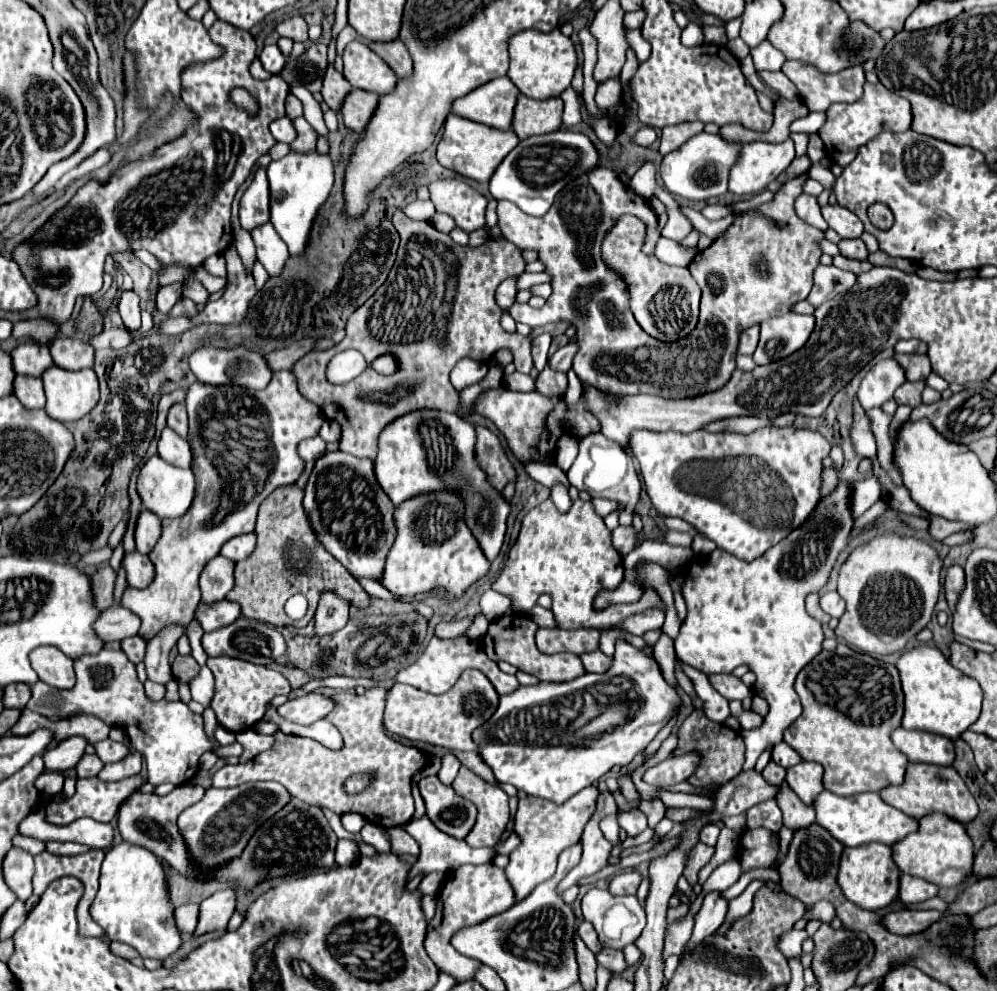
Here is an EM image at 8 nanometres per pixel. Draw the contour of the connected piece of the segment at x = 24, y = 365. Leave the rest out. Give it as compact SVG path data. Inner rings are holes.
M20 343L10 351L12 357L12 369L16 375L32 375L40 377L44 369L52 365L52 357L48 347L36 345L36 343Z

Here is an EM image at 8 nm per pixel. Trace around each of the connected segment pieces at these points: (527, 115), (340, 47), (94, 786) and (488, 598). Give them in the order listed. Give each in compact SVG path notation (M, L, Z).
M518 95L518 103L514 109L514 119L512 119L512 131L520 139L552 133L562 123L562 107L564 103L560 97L534 101L526 95Z
M349 24L339 33L336 42L336 52L338 55L342 56L344 49L348 43L359 38L357 32Z
M136 775L136 779L124 779L124 781L116 781L116 783L104 783L98 777L78 779L76 793L72 797L64 797L62 793L52 797L52 801L46 805L46 819L52 821L54 825L68 825L80 817L92 817L100 823L110 823L114 819L120 803L126 797L130 797L142 783L144 783L142 775Z
M486 591L480 599L480 609L482 609L482 615L488 619L488 621L496 621L498 617L502 617L508 609L510 609L510 599L502 593L496 593L496 591Z

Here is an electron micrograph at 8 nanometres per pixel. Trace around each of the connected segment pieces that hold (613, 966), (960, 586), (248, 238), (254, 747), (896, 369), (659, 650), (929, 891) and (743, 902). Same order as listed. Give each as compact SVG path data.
M602 949L602 953L596 955L598 961L608 967L612 973L622 973L628 969L628 963L626 963L623 952L621 950L614 949Z
M958 565L950 567L946 571L944 591L950 609L956 609L956 603L960 599L960 593L964 591L965 586L965 572L964 569Z
M240 229L240 231L234 233L234 247L238 249L238 255L242 257L246 269L252 271L252 263L254 263L254 259L256 259L256 253L254 253L252 235L250 235L246 229Z
M246 729L246 731L236 733L236 741L244 747L244 753L240 757L240 761L244 763L244 761L254 759L262 751L268 751L274 745L274 735L260 735L252 729Z
M884 359L876 363L868 375L862 379L858 389L858 401L864 409L880 407L888 401L894 391L904 383L904 371L894 359Z
M662 635L658 639L658 643L654 645L654 657L658 661L658 665L662 667L662 673L664 677L668 679L668 683L672 687L678 685L676 677L674 677L674 661L676 661L676 653L674 653L674 645L672 645L672 639L668 635Z
M900 875L900 889L898 889L898 897L904 903L922 903L926 899L936 897L938 887L920 879L920 877L912 877L912 875Z
M754 879L740 897L736 897L736 899L730 901L730 905L728 905L728 915L726 915L726 921L724 921L724 925L720 927L720 931L726 931L726 929L728 929L728 923L732 923L732 919L738 919L738 917L746 915L746 913L752 909L754 891L756 891L758 887L764 887L764 885L766 885L766 881Z

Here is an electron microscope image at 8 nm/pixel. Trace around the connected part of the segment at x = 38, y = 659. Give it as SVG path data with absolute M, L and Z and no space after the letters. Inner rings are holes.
M38 647L30 653L32 669L38 673L40 681L48 683L56 689L70 689L74 687L74 667L72 659L66 657L56 647Z

